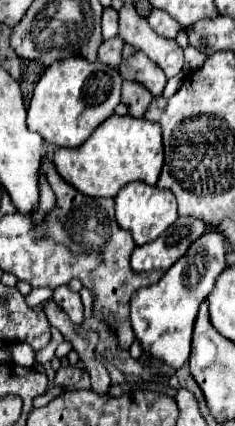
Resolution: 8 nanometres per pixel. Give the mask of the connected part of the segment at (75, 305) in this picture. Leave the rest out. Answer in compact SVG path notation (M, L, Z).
M66 285L54 289L54 295L52 299L64 309L64 313L70 317L70 321L74 321L76 325L82 325L84 321L84 307L82 307L82 301L80 301L80 295L70 291Z

